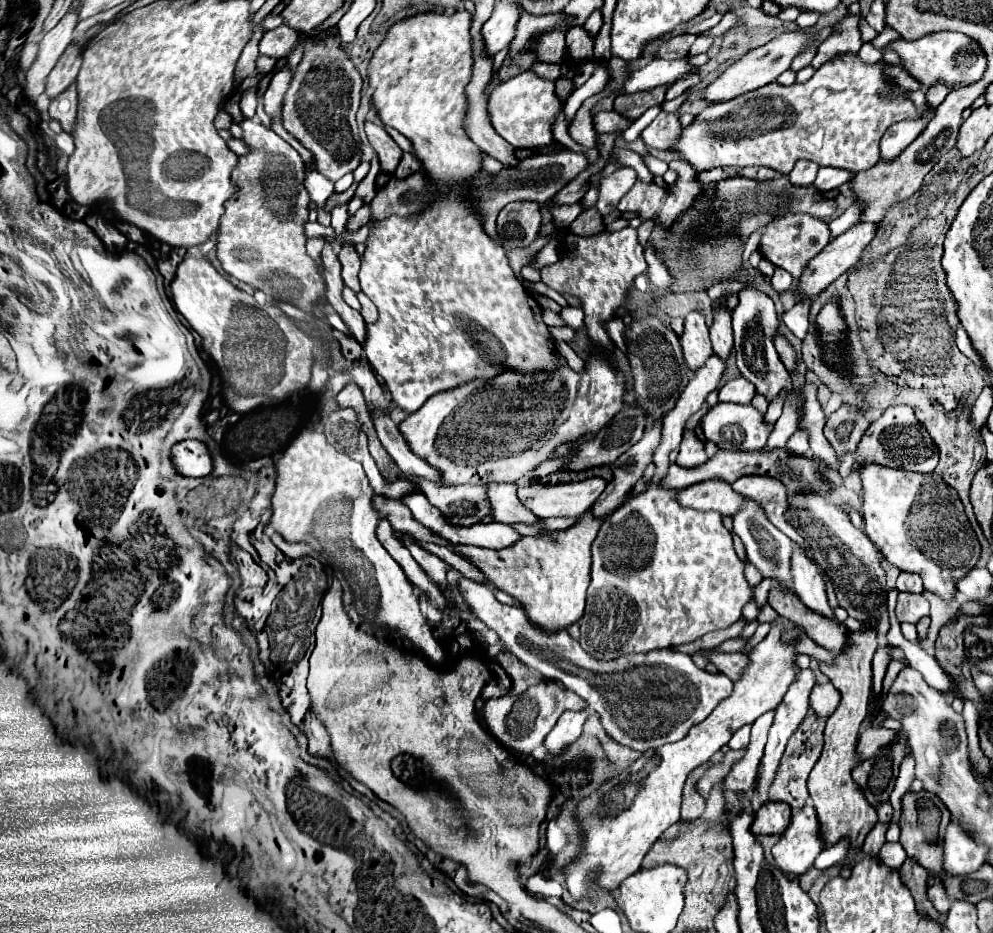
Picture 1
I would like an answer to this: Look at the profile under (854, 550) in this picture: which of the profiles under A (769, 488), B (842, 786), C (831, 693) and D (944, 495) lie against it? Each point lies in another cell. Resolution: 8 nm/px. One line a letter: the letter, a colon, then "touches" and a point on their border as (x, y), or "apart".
A: touches (794, 527)
B: touches (873, 626)
C: apart
D: touches (872, 543)

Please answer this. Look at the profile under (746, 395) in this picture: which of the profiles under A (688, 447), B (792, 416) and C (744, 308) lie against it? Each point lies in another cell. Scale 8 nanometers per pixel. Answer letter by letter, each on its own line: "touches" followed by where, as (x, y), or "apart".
A: apart
B: apart
C: touches (749, 381)

